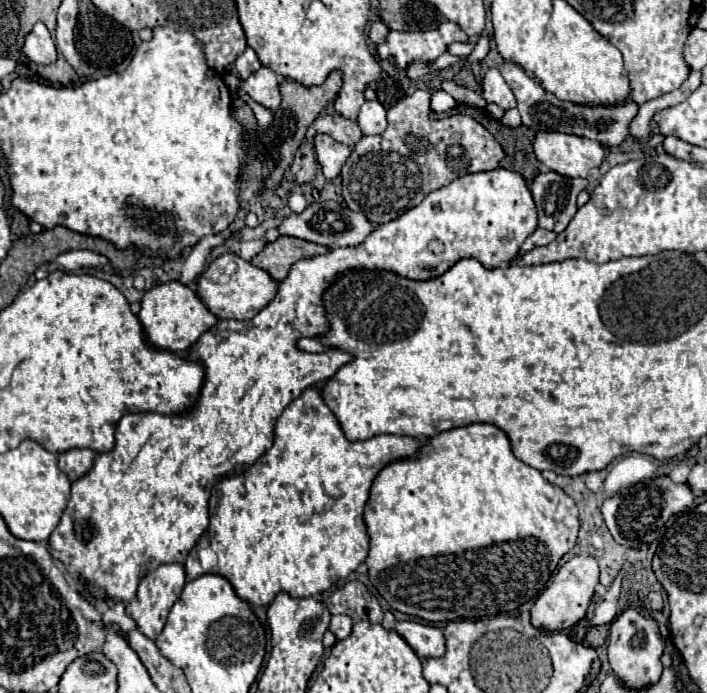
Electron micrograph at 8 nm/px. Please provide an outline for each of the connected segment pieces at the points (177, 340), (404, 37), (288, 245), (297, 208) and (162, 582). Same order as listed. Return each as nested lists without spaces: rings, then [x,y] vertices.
[[[182,281],[160,283],[154,285],[150,291],[146,291],[142,297],[142,309],[138,317],[144,325],[148,343],[174,353],[182,353],[194,347],[198,337],[218,323],[218,317],[208,311],[208,307],[202,303],[198,293],[192,287],[184,285]]]
[[[446,21],[438,29],[430,31],[406,31],[406,33],[388,33],[388,41],[384,45],[378,45],[380,59],[394,57],[400,69],[406,69],[406,65],[414,59],[422,61],[434,61],[446,51],[446,45],[452,41],[468,41],[466,33],[458,29],[458,25]]]
[[[282,235],[274,243],[268,243],[266,249],[260,251],[252,259],[252,263],[256,267],[266,269],[274,279],[282,281],[282,279],[288,277],[288,271],[296,261],[316,257],[316,255],[324,255],[324,253],[328,253],[328,249],[324,245]]]
[[[293,192],[288,198],[287,205],[293,212],[300,214],[306,209],[308,202],[301,193]]]
[[[180,563],[160,565],[156,571],[148,573],[140,581],[140,587],[138,587],[136,597],[126,605],[126,613],[136,621],[140,633],[144,633],[148,639],[156,639],[158,637],[158,633],[166,625],[166,617],[168,617],[174,601],[178,601],[178,597],[182,593],[184,583],[186,583],[186,573],[184,573],[184,567]]]

